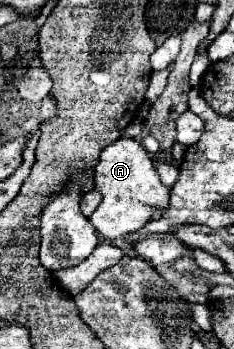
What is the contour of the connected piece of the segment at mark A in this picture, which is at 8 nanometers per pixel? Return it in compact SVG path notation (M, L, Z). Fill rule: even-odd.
M120 138L100 154L94 184L102 192L102 202L90 216L90 222L96 232L108 240L142 228L152 218L152 210L156 206L166 208L170 202L170 188L160 182L148 152L134 138Z

